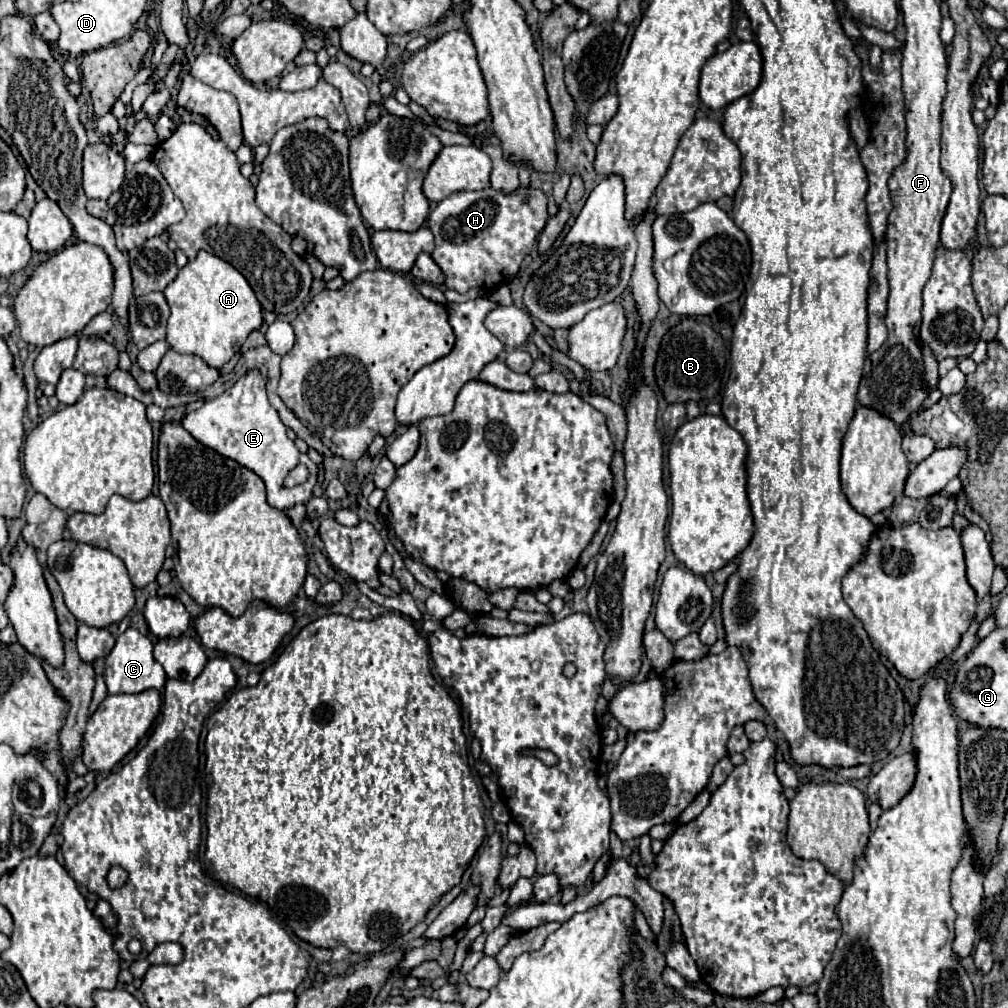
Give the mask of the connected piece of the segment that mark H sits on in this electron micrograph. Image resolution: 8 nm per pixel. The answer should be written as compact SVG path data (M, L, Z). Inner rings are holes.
M519 186L511 194L485 188L479 192L455 192L447 196L435 206L427 220L427 226L435 236L435 250L431 252L431 256L445 274L445 286L457 290L459 294L465 294L469 288L493 290L503 282L509 284L517 276L523 258L535 246L547 220L549 220L547 194L533 186Z

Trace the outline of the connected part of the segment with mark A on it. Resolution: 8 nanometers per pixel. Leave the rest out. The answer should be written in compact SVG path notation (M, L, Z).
M205 250L179 270L177 278L163 290L163 294L171 308L167 344L179 354L201 356L213 368L221 368L229 362L245 338L263 324L261 304L247 280L231 264Z

